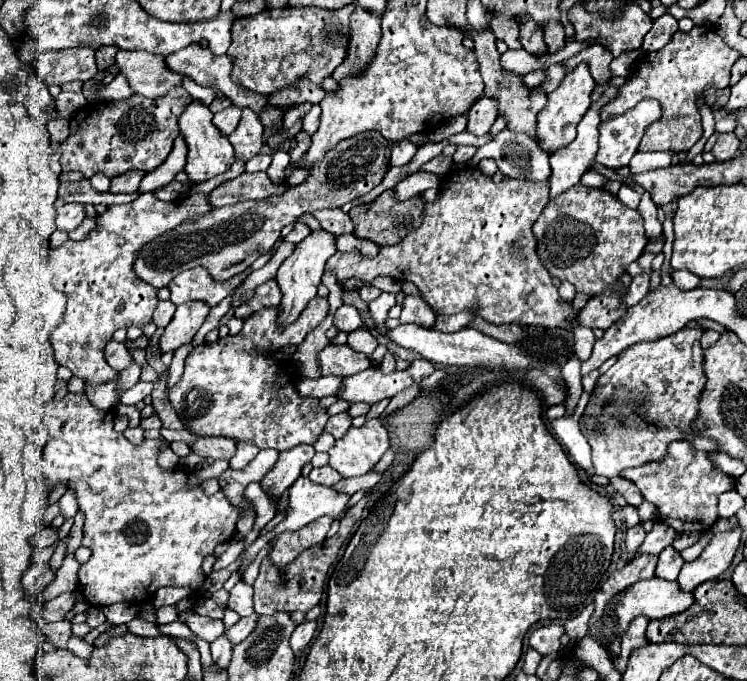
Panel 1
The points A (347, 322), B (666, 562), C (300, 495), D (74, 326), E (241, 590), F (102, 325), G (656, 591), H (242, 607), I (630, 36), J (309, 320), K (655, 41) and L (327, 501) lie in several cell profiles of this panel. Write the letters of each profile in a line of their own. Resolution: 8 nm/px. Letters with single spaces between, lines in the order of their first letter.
A
B
C L
D F
E H
G
I
J
K

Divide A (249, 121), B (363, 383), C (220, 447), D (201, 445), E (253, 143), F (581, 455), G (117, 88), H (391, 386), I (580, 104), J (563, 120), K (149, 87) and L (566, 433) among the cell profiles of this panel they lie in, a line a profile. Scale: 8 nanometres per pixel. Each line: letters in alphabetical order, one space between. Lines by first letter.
A E
B H
C D
F L
G
I J
K

